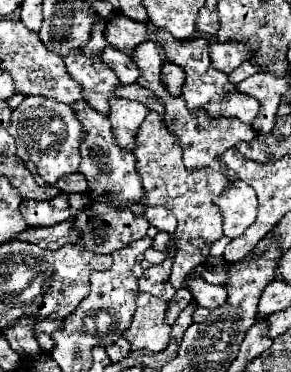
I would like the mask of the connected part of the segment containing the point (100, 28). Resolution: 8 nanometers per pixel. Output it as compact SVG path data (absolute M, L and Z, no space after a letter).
M98 16L98 22L94 24L92 40L90 40L82 50L86 50L88 54L98 54L98 50L102 50L102 46L106 44L106 40L104 40L104 28L106 28L106 24L104 24L104 20Z

